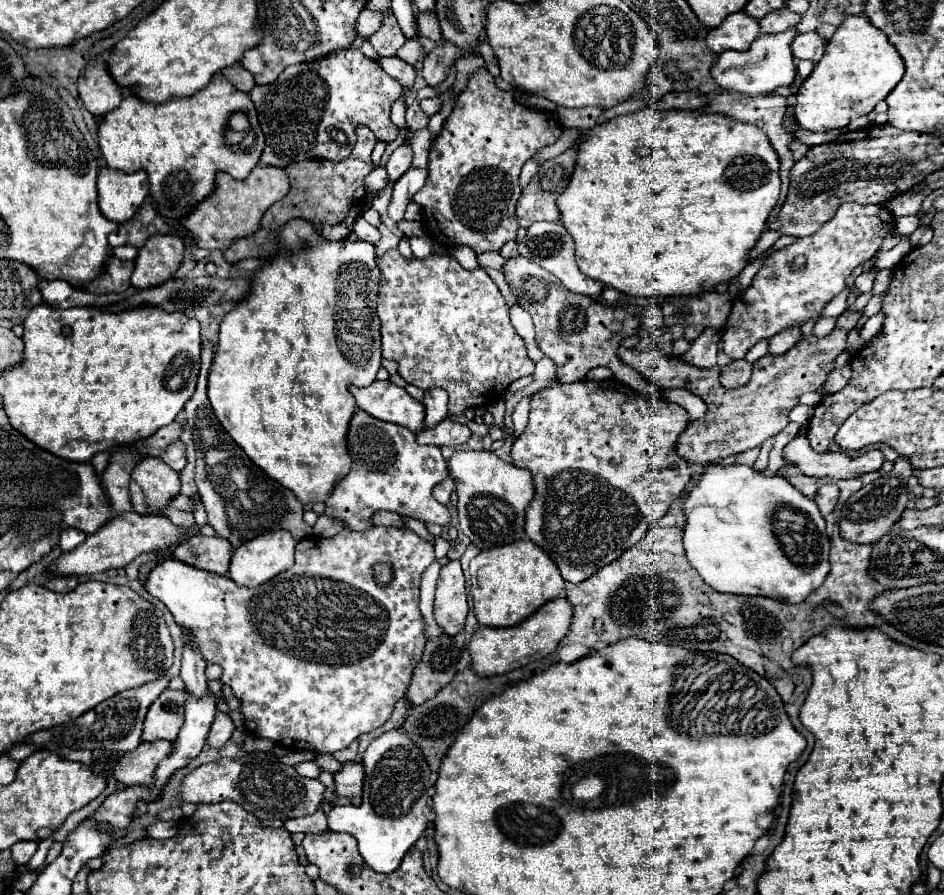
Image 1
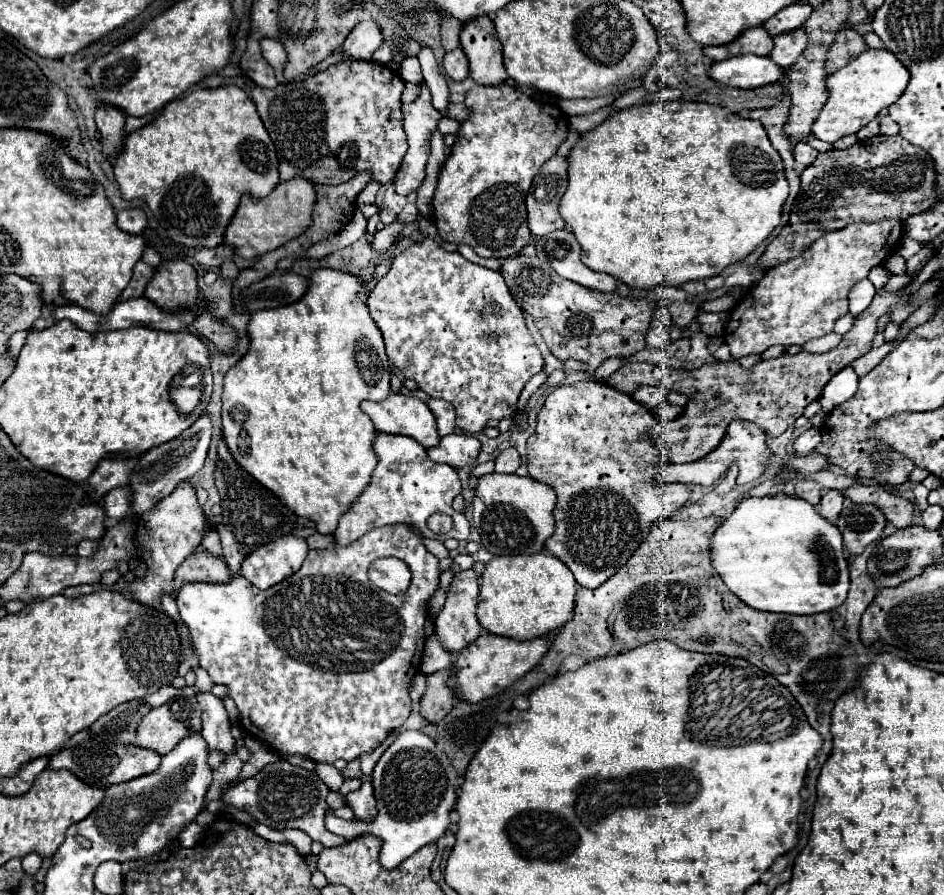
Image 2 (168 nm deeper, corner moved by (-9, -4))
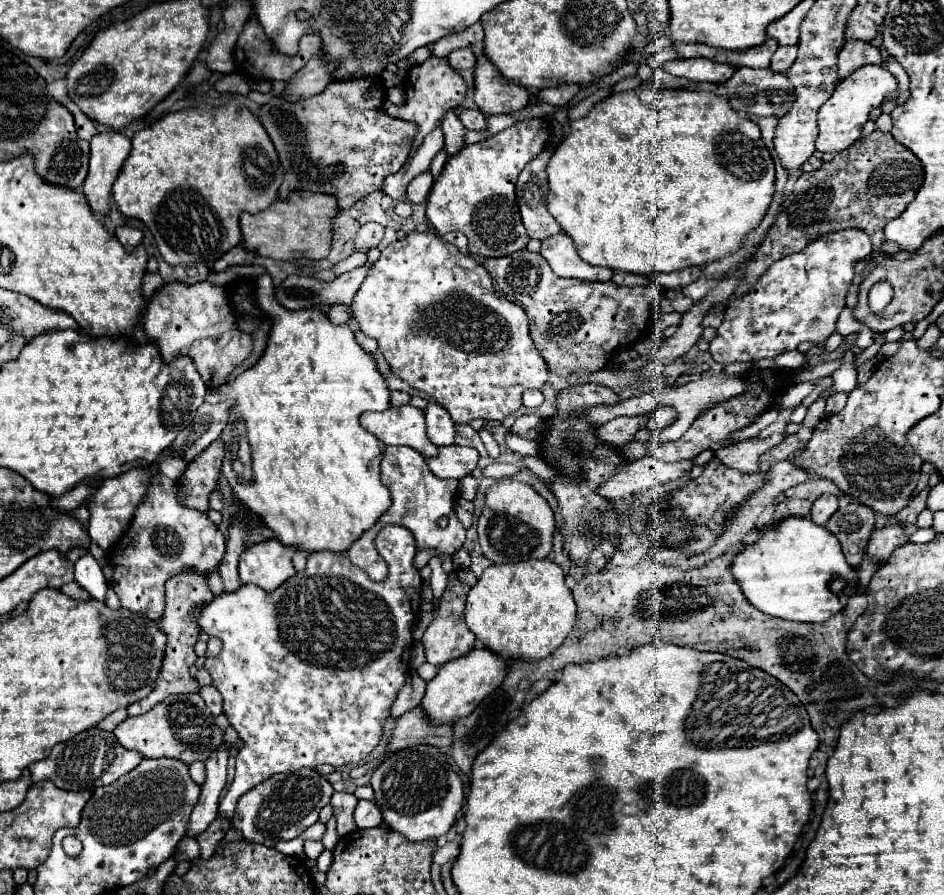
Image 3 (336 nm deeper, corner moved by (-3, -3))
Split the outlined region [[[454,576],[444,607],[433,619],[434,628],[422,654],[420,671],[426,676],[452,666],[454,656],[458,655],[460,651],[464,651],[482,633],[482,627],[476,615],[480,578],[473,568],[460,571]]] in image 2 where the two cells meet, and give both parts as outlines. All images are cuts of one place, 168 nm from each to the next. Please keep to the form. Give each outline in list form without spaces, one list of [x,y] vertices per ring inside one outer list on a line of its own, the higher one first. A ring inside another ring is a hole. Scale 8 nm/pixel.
[[[473,568],[460,571],[454,576],[448,589],[444,607],[440,610],[441,612],[438,613],[437,617],[433,619],[434,628],[432,631],[440,638],[441,645],[447,648],[453,656],[458,655],[460,651],[464,651],[482,633],[482,627],[476,615],[480,578]]]
[[[431,633],[421,658],[420,671],[426,676],[452,666],[454,656],[441,645],[437,634]]]

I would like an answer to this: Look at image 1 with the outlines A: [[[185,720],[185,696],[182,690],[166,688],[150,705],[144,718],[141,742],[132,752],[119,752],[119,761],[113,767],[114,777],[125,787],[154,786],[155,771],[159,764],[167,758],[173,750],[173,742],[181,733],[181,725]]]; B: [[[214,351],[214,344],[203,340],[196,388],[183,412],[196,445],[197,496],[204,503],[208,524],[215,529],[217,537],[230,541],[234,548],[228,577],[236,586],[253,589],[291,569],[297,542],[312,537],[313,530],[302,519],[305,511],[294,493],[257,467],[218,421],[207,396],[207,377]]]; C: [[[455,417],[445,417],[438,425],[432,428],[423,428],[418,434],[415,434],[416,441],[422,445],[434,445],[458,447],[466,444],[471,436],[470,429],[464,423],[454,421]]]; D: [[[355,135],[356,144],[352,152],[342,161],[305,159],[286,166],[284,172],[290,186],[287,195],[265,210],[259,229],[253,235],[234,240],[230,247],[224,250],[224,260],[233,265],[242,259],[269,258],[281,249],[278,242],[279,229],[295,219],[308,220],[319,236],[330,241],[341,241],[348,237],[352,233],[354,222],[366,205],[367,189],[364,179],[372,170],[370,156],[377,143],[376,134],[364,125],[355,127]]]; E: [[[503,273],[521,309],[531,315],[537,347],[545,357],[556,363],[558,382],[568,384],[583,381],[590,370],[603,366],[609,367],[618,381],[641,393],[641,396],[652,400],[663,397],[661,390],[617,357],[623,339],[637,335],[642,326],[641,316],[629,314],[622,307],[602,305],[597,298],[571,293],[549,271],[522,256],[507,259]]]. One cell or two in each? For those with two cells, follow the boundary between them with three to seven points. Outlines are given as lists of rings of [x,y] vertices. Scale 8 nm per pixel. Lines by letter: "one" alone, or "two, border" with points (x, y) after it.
A: two, border (141, 742), (158, 739), (166, 739), (172, 742)
B: two, border (297, 541), (285, 528), (281, 528), (266, 531), (248, 540), (244, 540), (234, 549)
C: one
D: one
E: one

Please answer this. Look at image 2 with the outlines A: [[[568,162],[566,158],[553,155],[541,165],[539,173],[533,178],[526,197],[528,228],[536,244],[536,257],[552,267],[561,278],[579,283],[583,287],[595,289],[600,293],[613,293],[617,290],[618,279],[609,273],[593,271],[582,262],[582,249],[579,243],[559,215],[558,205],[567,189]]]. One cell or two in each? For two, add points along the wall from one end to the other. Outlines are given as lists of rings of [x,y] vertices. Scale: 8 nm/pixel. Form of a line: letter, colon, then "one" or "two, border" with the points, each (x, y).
A: two, border (566, 227), (551, 230), (535, 239)

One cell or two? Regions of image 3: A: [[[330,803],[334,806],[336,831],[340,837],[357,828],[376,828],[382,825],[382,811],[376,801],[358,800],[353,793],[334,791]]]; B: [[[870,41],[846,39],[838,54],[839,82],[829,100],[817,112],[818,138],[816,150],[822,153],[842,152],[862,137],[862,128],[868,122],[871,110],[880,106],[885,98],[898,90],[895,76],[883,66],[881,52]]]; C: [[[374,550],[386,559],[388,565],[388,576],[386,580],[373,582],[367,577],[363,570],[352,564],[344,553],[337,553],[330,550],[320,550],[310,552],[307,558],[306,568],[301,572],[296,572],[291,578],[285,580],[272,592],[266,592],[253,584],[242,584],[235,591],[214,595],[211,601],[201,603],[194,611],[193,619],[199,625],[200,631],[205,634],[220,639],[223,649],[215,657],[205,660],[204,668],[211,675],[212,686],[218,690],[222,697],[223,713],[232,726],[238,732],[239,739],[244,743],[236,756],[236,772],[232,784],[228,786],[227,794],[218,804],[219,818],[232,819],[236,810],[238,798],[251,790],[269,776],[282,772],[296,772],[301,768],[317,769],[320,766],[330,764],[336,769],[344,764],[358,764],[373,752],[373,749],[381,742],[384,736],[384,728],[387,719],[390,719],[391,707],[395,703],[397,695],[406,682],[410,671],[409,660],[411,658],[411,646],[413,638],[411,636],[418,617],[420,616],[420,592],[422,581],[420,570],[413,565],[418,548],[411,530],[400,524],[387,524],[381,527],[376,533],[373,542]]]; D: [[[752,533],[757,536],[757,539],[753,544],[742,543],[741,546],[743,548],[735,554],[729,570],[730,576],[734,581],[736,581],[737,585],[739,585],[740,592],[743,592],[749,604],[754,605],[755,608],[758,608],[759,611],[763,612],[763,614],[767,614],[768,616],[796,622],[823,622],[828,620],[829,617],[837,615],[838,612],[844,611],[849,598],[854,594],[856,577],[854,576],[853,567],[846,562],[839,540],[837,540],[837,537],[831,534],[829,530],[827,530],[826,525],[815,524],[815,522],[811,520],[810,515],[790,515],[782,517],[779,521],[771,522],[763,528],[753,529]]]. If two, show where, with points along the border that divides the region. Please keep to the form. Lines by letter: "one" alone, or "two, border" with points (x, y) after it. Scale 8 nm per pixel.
A: two, border (358, 800), (354, 805), (353, 811), (353, 819), (358, 827)
B: two, border (882, 63), (864, 63), (840, 81)
C: one
D: one

